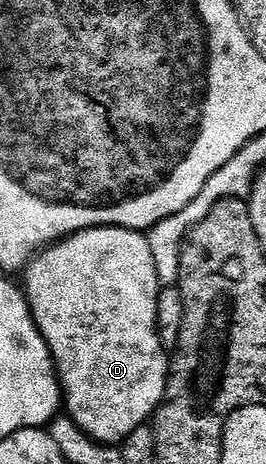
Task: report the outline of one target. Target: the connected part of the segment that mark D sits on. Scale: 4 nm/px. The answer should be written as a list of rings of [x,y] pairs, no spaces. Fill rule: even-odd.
[[[94,226],[91,230],[81,230],[78,234],[71,234],[67,238],[61,239],[59,242],[53,243],[52,246],[45,247],[34,257],[33,261],[28,266],[24,267],[23,275],[25,274],[25,282],[23,281],[23,289],[25,291],[25,298],[29,302],[29,311],[33,313],[35,324],[39,328],[39,332],[43,336],[43,340],[47,344],[47,348],[51,352],[53,361],[57,368],[57,380],[61,383],[61,393],[63,395],[63,406],[67,411],[68,417],[75,420],[75,424],[85,433],[89,438],[94,441],[104,443],[108,447],[116,447],[118,444],[124,442],[127,436],[131,436],[131,432],[141,429],[152,419],[153,415],[157,413],[157,407],[165,401],[165,377],[169,374],[169,358],[167,352],[159,344],[159,336],[157,335],[157,301],[163,289],[159,276],[155,272],[155,259],[151,257],[151,244],[148,237],[139,230],[125,230],[121,226]]]

